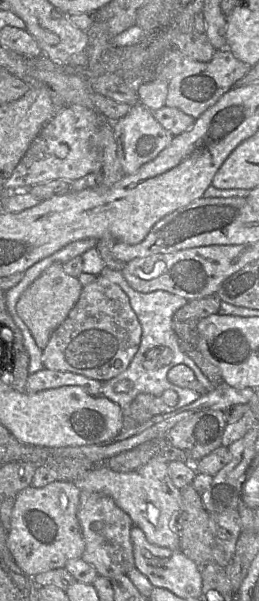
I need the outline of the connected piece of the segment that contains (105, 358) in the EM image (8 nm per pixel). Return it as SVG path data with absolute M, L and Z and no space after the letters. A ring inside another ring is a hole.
M99 275L92 283L83 286L75 306L51 334L48 344L42 350L42 362L50 370L72 372L105 382L128 368L139 349L141 339L142 327L128 295L120 286Z

